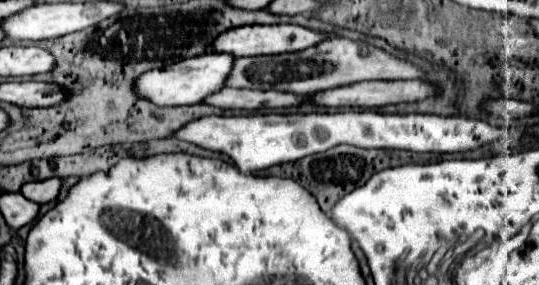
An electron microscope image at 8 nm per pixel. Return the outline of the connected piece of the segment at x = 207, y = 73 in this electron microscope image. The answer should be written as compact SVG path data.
M203 54L187 60L179 60L175 64L167 64L161 70L147 70L135 80L135 92L145 100L151 100L157 106L185 106L185 104L201 104L205 96L221 90L231 72L233 56L229 54Z

